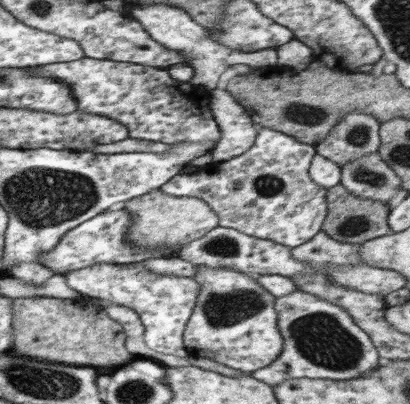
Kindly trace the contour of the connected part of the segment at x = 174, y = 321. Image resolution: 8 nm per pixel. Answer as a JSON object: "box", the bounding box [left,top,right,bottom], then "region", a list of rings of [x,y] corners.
{"box":[66,262,200,354],"region":[[[112,262],[66,272],[66,277],[69,278],[70,286],[84,295],[118,303],[136,311],[145,328],[144,340],[152,350],[162,354],[188,354],[183,334],[200,293],[200,284],[193,277],[158,274],[144,266],[136,266],[136,263],[124,265]]]}

